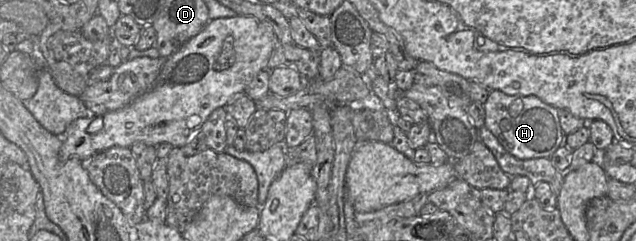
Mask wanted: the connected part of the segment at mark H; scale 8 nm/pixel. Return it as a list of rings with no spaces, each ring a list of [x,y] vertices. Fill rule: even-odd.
[[[492,90],[483,107],[484,127],[517,159],[550,158],[564,144],[566,134],[560,125],[558,109],[534,95],[507,95],[499,90]]]

